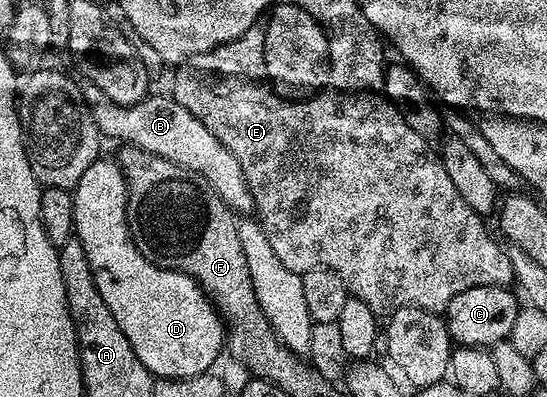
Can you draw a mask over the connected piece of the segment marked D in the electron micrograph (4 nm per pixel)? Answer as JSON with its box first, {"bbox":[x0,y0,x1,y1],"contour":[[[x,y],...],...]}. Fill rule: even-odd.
{"bbox":[73,159,225,379],"contour":[[[100,159],[94,161],[81,175],[73,190],[74,237],[85,247],[89,267],[93,271],[93,283],[105,299],[105,307],[113,311],[117,327],[125,331],[125,339],[137,351],[137,359],[151,372],[155,379],[189,379],[201,375],[212,368],[211,365],[225,349],[225,326],[219,312],[215,310],[207,294],[199,288],[193,278],[184,273],[159,269],[137,247],[127,226],[127,180],[123,178],[123,168],[118,160]]]}

